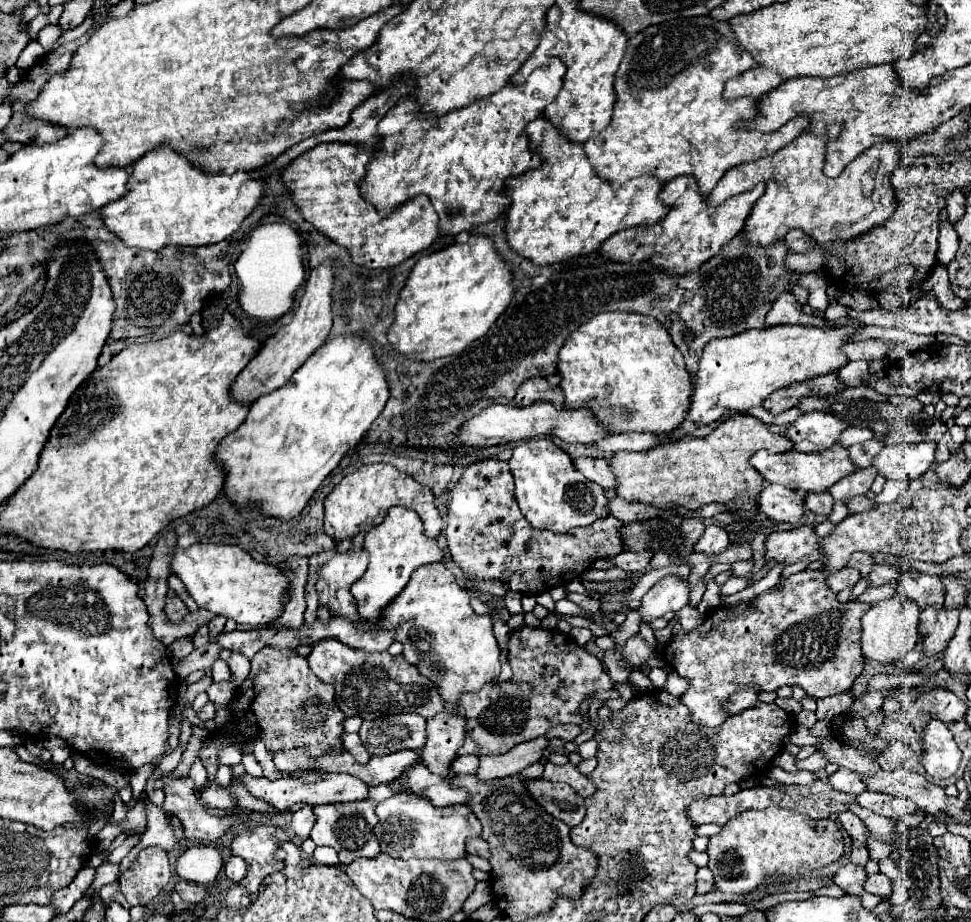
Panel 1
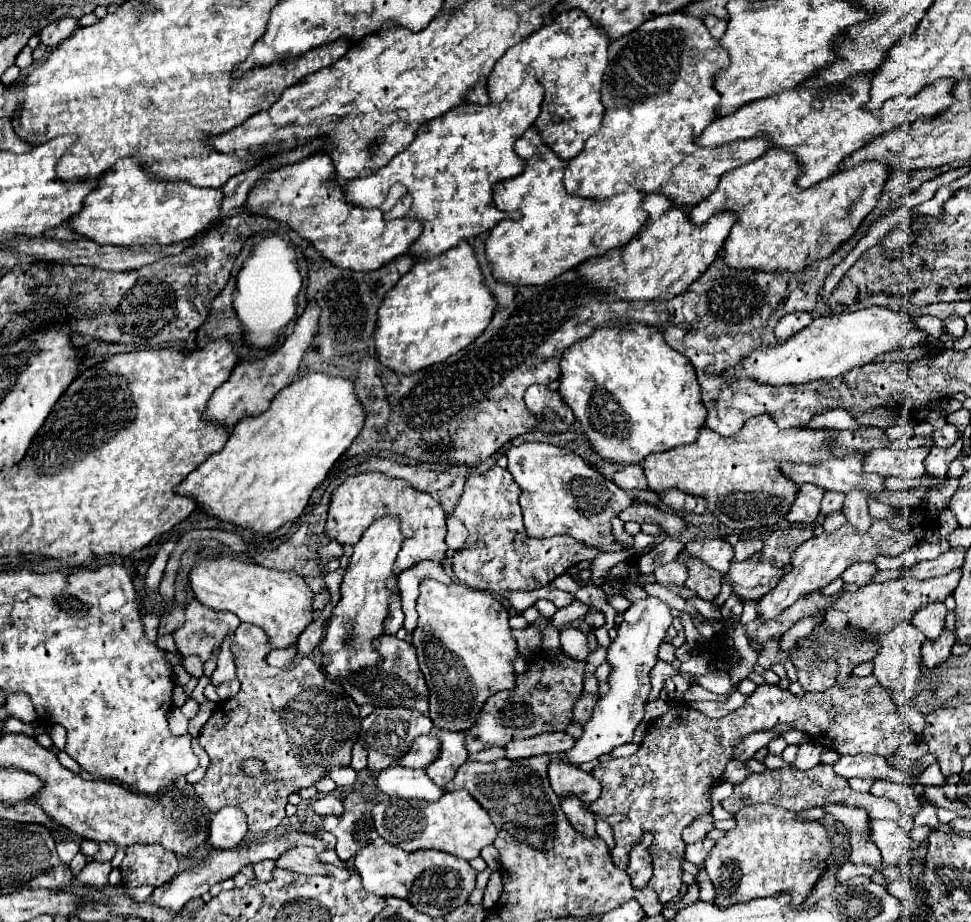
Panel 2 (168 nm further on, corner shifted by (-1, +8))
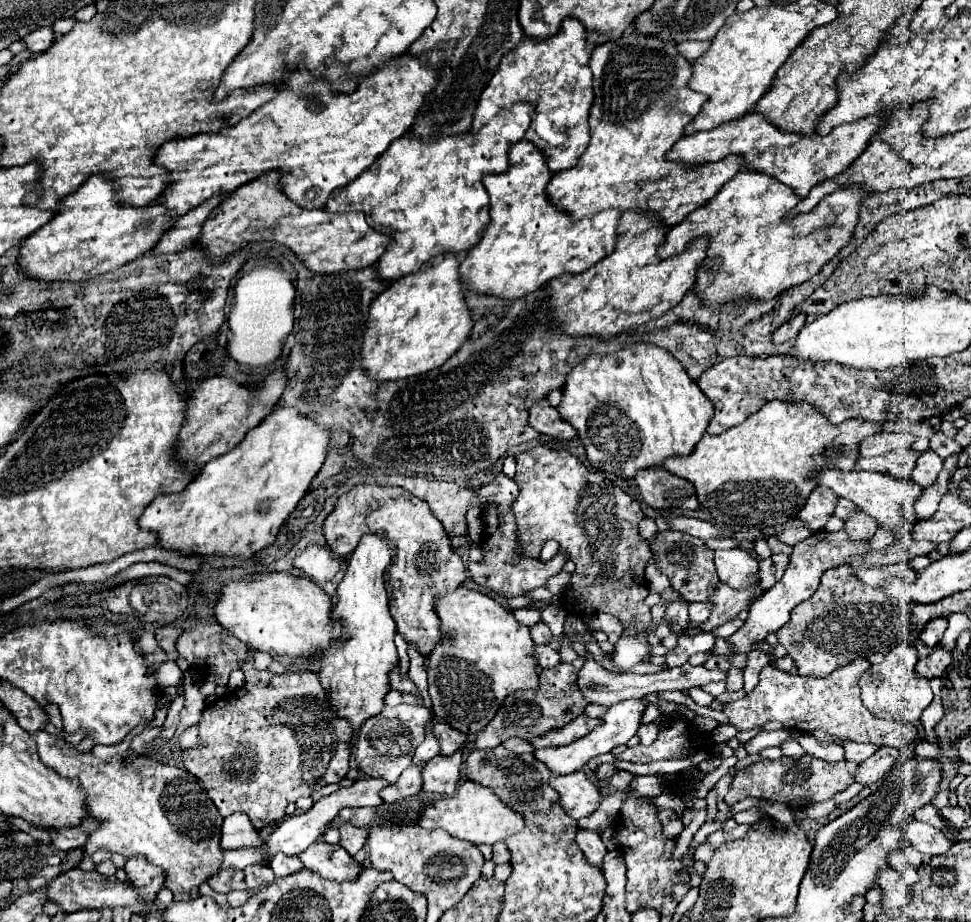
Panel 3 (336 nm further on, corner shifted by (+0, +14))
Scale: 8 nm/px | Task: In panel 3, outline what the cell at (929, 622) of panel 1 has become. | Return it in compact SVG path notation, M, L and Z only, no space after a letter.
M934 648L934 650L932 650L932 654L930 654L928 658L918 660L918 664L916 664L914 672L916 672L918 676L926 678L926 680L942 678L942 676L944 676L944 672L946 672L946 668L950 666L950 662L952 662L950 652L946 652L946 650L936 650L936 648Z

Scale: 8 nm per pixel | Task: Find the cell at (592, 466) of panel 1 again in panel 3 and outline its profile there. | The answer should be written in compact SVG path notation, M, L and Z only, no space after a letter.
M662 466L642 470L634 480L640 488L644 502L650 504L652 508L682 508L682 510L698 508L694 486L688 480L670 474Z

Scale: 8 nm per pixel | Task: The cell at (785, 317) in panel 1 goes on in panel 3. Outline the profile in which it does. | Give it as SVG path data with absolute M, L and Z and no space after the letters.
M796 316L796 318L788 320L786 324L782 324L782 326L772 334L772 342L774 342L774 344L782 344L782 342L786 342L786 340L796 338L798 332L800 332L800 328L804 326L804 322L806 322L806 316Z

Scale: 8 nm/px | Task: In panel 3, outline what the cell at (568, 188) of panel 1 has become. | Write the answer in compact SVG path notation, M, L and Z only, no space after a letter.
M520 140L510 148L508 164L510 166L504 174L488 174L482 180L490 194L490 224L482 232L480 242L460 262L458 274L464 290L498 296L504 300L516 300L542 288L544 284L548 284L552 278L558 278L560 274L586 272L598 260L608 256L614 248L614 232L620 214L618 210L612 208L594 214L588 220L572 222L570 216L566 216L566 212L558 210L554 204L550 204L550 200L546 200L546 186L552 178L552 172L546 168L544 156L528 140Z

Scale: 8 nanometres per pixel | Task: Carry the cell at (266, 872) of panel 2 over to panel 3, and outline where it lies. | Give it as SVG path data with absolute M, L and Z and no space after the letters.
M278 852L274 858L272 858L272 870L278 878L284 878L284 876L292 876L296 872L300 872L300 868L304 868L304 864L300 862L298 856L288 856L288 854L282 854Z

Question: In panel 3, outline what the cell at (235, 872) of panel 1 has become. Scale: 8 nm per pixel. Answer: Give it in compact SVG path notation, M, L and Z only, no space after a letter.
M252 864L252 866L246 866L244 868L244 874L246 874L246 884L252 892L256 892L260 886L266 886L266 884L272 884L276 880L274 872L268 868L268 866L262 866L262 864Z

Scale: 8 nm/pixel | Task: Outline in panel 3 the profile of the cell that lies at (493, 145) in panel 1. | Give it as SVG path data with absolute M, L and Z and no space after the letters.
M514 104L514 108L498 114L476 134L444 136L430 144L414 136L402 136L366 172L330 196L324 210L364 212L370 226L384 226L376 230L392 238L376 262L376 274L386 282L418 272L432 256L466 252L478 244L482 230L490 222L490 198L482 176L506 172L508 148L524 138L532 114L534 108L528 104Z

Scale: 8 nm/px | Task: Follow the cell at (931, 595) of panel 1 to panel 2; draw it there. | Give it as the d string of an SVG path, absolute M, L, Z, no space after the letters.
M931 602L931 604L925 604L915 610L913 624L927 638L937 638L945 626L945 614L947 614L947 608L943 602Z

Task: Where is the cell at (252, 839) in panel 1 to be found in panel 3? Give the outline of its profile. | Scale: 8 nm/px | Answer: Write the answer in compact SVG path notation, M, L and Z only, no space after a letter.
M314 842L306 852L298 856L304 864L304 868L318 872L322 878L346 882L358 878L362 872L362 864L356 862L348 852L344 852L340 846L330 846L326 842Z

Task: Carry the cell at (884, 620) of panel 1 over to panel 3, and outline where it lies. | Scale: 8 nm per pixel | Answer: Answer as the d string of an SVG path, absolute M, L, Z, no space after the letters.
M900 644L892 652L886 654L886 660L870 666L858 680L862 690L862 704L880 720L906 720L920 722L924 708L932 702L932 690L928 680L918 680L914 676L914 664L918 662L918 654L914 644Z

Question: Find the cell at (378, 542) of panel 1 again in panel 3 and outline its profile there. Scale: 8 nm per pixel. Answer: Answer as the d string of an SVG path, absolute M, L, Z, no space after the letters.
M362 536L358 548L348 558L348 570L342 580L342 588L338 592L338 602L334 606L334 616L342 618L344 622L344 634L346 640L336 642L328 652L322 654L322 668L318 672L320 684L330 700L330 708L336 712L338 718L344 718L350 722L354 736L358 736L360 726L370 718L378 716L384 708L384 698L390 692L390 672L398 664L398 652L394 644L396 636L396 624L388 610L388 594L382 590L382 574L386 566L390 564L390 546L380 536Z

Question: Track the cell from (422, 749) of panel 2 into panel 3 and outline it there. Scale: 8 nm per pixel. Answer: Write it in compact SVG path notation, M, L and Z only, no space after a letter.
M438 722L434 726L434 734L438 736L440 740L440 746L442 746L442 754L452 754L456 750L460 750L466 742L468 742L468 736L456 728L452 728L450 724L444 724L444 722Z

